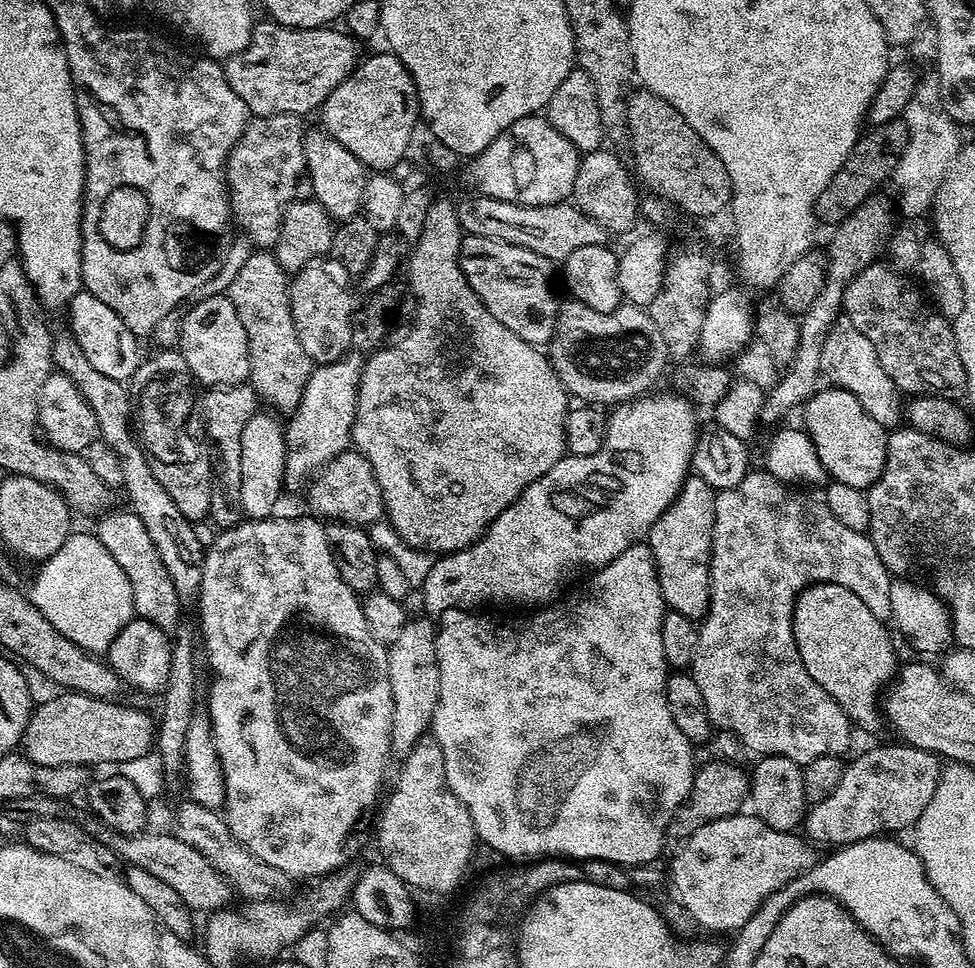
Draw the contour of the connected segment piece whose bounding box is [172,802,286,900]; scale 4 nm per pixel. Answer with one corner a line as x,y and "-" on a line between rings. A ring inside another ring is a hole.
188,802
182,807
178,823
172,826
173,835
181,838
187,845
194,846
219,873
222,873
245,899
271,899
285,883
286,878
280,870
262,862
251,854
233,837
227,821
215,810
-
220,816
220,817
219,817

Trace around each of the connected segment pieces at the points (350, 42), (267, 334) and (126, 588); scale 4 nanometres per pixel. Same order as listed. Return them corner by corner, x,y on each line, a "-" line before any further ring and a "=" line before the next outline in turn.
272,20
255,23
251,40
246,50
229,57
224,69
232,92
242,99
253,117
276,116
278,113
306,116
306,113
319,109
330,93
347,78
359,63
359,43
347,31
334,30
325,26
322,28
287,28
=
256,250
250,258
246,258
238,278
234,278
226,293
234,302
238,318
242,318
242,327
246,330
250,358
248,380
252,389
263,403
265,400
269,404
265,404
269,409
280,414
291,414
299,408
314,367
310,357
306,356
306,350
302,350
302,342
298,342
298,334
294,330
288,297
289,283
289,273
278,266
275,255
268,250
=
77,531
69,535
67,542
62,545
50,559
43,561
36,572
36,581
32,584
30,599
41,614
70,642
74,642
79,648
93,654
107,653
108,647
114,642
114,638
134,618
132,611
132,587
118,562
102,546
99,536

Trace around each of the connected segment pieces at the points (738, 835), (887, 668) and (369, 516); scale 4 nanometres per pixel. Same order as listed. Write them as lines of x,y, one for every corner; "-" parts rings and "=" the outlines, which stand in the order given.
755,814
744,815
718,818
694,830
694,834
679,845
680,853
672,860
673,890
676,891
681,906
688,911
689,918
708,932
739,932
760,909
762,902
770,898
770,894
782,890
791,880
797,880
803,872
810,871
818,862
817,849
803,835
774,830
=
810,584
796,599
792,615
792,633
802,666
838,702
849,721
864,732
876,732
882,724
882,693
897,671
896,648
887,632
885,621
879,620
846,586
=
355,450
335,456
329,464
324,465
315,476
311,477
306,488
307,492
308,504
317,512
313,513
328,522
369,526
376,521
383,521
386,516
378,478
370,462
366,462
363,454

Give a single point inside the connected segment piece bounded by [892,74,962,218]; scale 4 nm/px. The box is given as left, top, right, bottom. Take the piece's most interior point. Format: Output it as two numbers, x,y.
933,142

